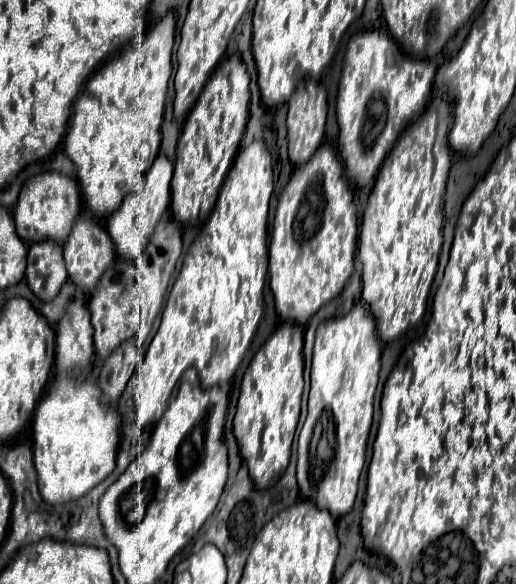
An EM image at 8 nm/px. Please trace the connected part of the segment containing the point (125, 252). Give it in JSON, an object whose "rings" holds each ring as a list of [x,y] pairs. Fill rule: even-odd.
{"rings":[[[158,155],[154,165],[150,167],[150,171],[146,173],[144,179],[144,193],[132,193],[128,197],[124,197],[124,203],[118,207],[118,211],[114,211],[114,215],[108,219],[108,233],[112,235],[112,241],[116,243],[116,253],[122,259],[130,259],[136,261],[146,253],[146,245],[148,239],[152,235],[152,231],[156,229],[156,223],[160,221],[160,217],[166,213],[168,205],[170,205],[170,181],[174,175],[174,163],[168,161],[168,157]]]}

